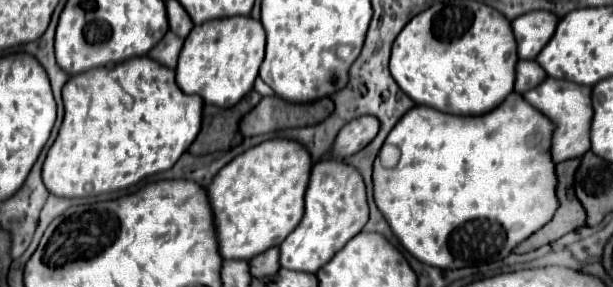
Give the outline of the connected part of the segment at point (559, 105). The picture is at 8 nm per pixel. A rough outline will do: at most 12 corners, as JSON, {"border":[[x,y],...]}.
{"border":[[547,77],[523,97],[557,125],[555,163],[591,149],[591,87]]}

